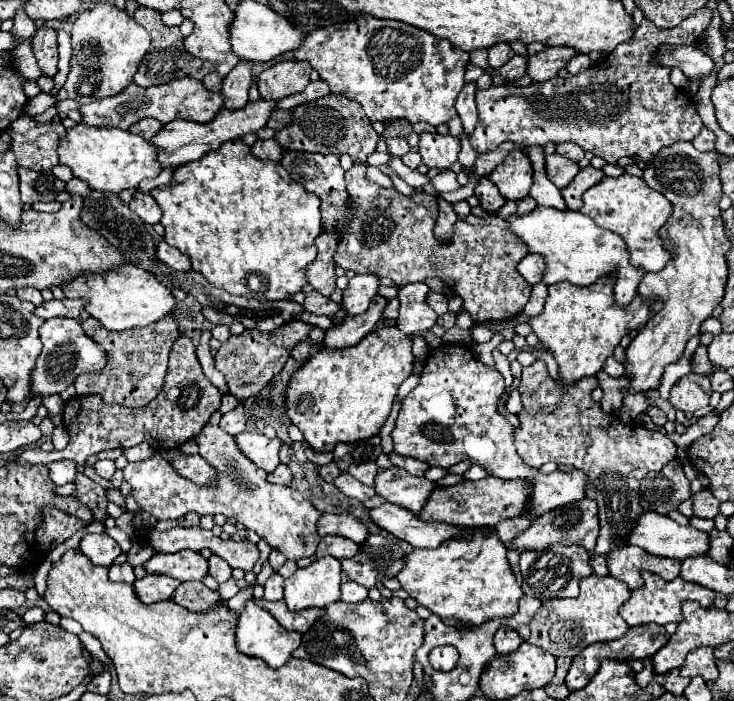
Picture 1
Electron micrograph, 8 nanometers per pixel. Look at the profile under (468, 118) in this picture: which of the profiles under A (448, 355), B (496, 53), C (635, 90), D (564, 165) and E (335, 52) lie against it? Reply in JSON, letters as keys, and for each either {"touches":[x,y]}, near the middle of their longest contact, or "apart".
{"A":"apart","B":"apart","C":{"touches":[477,112]},"D":"apart","E":{"touches":[456,98]}}

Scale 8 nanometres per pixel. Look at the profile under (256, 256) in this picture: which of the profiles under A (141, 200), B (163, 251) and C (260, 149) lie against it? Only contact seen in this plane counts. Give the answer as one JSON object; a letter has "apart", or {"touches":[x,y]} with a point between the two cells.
{"A":{"touches":[158,206]},"B":{"touches":[180,251]},"C":{"touches":[261,159]}}

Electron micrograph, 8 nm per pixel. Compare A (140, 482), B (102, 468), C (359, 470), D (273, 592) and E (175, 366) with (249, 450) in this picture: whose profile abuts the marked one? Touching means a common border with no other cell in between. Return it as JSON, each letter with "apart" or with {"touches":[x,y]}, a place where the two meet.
{"A":{"touches":[248,457]},"B":"apart","C":"apart","D":"apart","E":"apart"}

